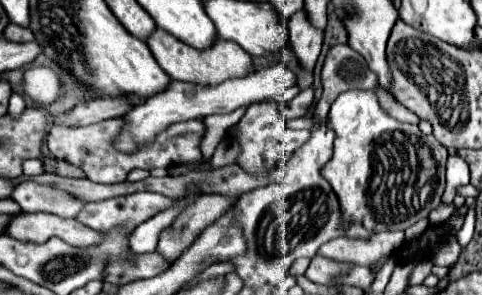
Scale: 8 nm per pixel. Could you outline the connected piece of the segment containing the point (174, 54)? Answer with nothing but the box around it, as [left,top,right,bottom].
[146,27,252,85]

